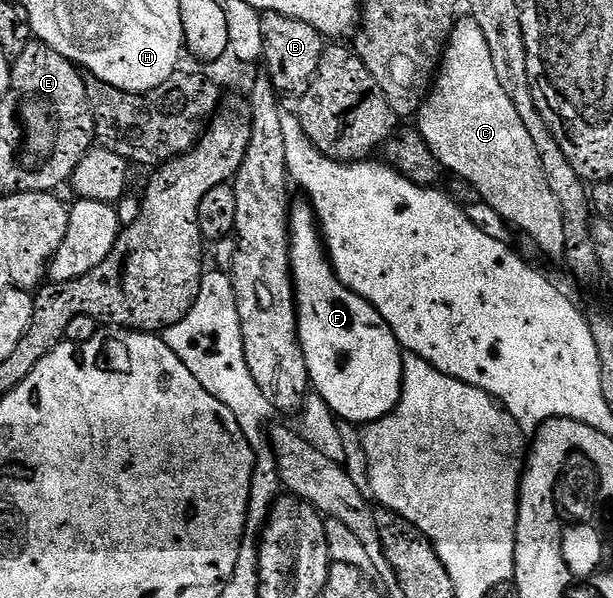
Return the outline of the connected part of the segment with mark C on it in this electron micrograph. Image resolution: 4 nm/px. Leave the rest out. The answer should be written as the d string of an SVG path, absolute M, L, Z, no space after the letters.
M463 17L455 22L430 94L422 102L416 122L417 131L422 134L442 168L463 179L478 194L477 198L491 206L511 228L519 227L524 234L530 235L531 241L544 254L558 260L565 256L562 210L556 197L552 197L552 189L548 189L548 181L544 181L544 169L540 169L540 157L536 153L536 145L532 145L532 137L528 137L528 129L524 129L524 121L520 121L512 101L508 101L508 93L504 93L500 81L496 81L488 41L484 41L484 33L480 33L480 25L476 25L474 19Z

